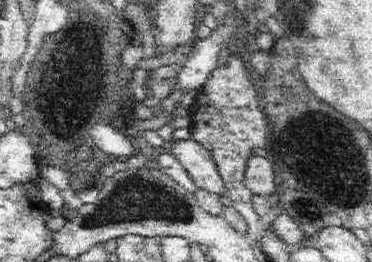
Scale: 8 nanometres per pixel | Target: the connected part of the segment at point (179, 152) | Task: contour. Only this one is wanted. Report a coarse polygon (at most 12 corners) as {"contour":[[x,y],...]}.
{"contour":[[189,137],[173,140],[172,155],[194,186],[220,196],[226,186],[213,155]]}

